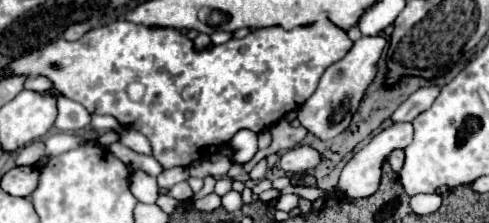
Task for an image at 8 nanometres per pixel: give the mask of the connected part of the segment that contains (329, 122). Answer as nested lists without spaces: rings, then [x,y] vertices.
[[[362,36],[354,42],[354,48],[342,60],[338,60],[324,72],[316,92],[298,108],[298,120],[304,128],[308,128],[308,132],[316,134],[322,140],[330,140],[348,128],[352,114],[358,110],[366,86],[374,80],[376,64],[386,44],[388,42],[382,36]]]

